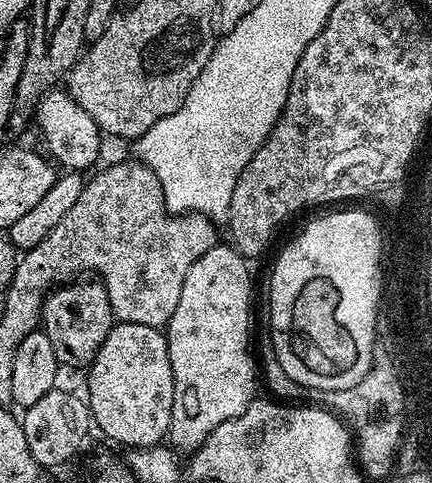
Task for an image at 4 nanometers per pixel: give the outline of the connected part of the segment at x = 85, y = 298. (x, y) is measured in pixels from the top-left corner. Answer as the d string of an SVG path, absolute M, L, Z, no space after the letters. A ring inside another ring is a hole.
M73 280L55 290L44 300L40 313L42 329L50 336L54 356L62 366L87 368L91 366L98 348L110 336L114 325L114 315L110 300L106 296L104 283L99 280Z

